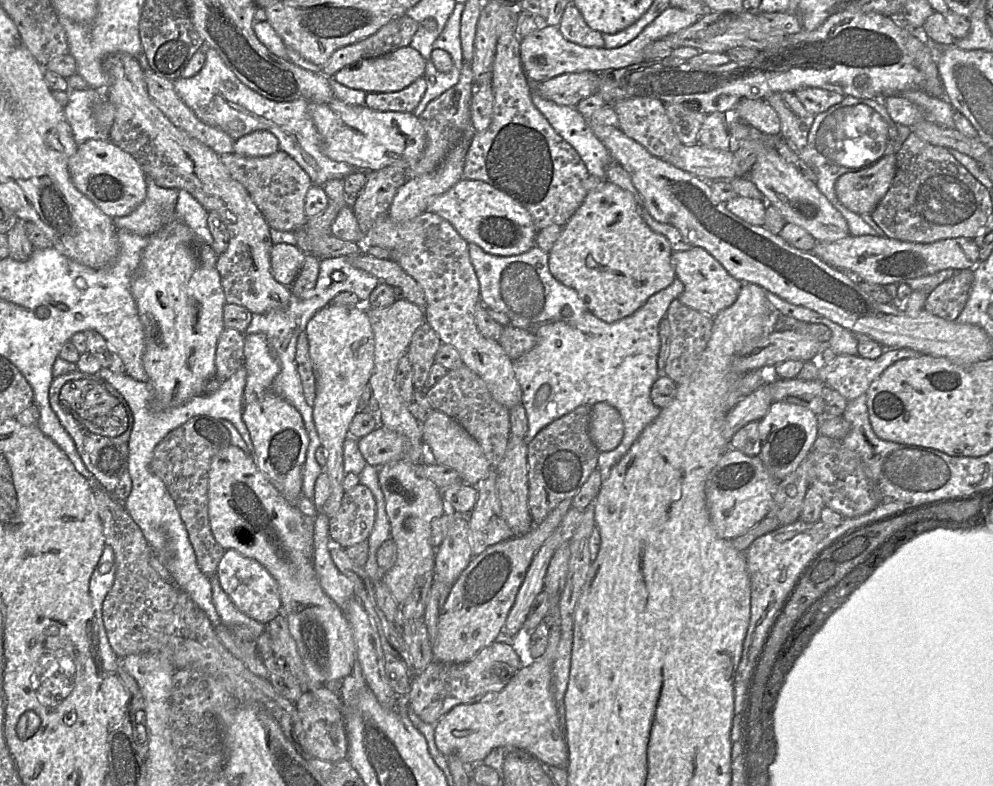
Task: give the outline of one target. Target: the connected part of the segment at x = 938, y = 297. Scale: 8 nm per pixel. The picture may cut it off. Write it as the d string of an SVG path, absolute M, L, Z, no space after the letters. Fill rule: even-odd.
M973 269L956 271L929 294L924 309L947 321L957 321L970 297L973 281Z

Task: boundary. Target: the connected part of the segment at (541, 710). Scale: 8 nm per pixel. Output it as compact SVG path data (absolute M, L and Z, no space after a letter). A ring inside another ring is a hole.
M552 622L545 652L529 666L521 666L498 693L475 703L458 704L434 724L434 740L445 756L455 755L464 764L482 763L495 748L521 749L542 764L567 767L568 748L559 723L552 692L552 666L561 637L558 622Z

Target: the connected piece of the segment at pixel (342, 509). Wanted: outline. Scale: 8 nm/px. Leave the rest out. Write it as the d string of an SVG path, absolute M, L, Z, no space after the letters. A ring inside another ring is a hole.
M362 484L344 492L337 512L329 519L331 542L346 549L367 541L376 517L372 492Z

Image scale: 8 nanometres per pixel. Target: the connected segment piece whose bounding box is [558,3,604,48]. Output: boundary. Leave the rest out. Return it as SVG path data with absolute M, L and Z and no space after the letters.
M573 3L566 7L558 28L570 42L584 47L604 47L602 33L587 25L582 14Z

